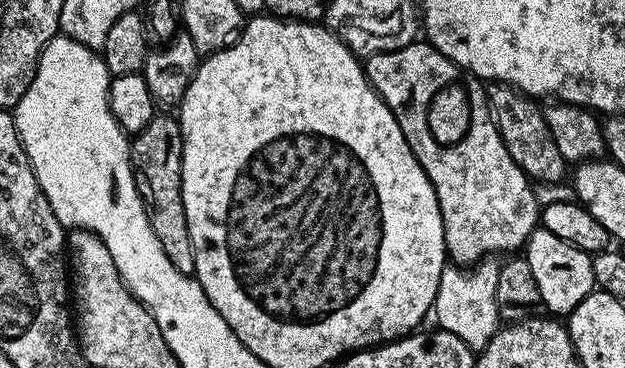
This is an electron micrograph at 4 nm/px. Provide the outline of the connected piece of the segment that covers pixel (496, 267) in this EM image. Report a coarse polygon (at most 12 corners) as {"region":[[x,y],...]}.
{"region":[[501,263],[448,264],[435,325],[483,350],[502,322]]}

